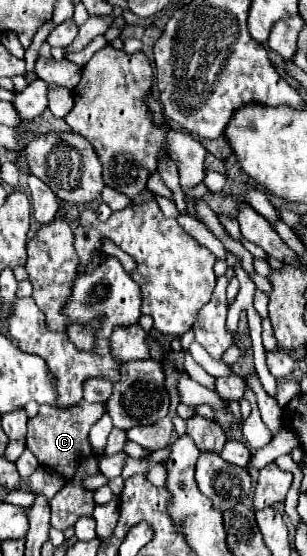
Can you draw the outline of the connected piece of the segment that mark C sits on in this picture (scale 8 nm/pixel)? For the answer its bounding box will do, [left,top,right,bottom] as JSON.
[26,406,100,530]

